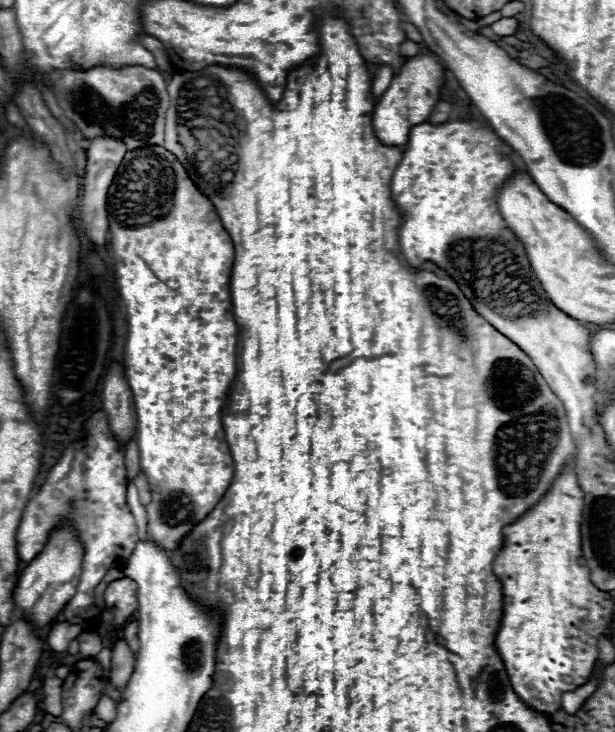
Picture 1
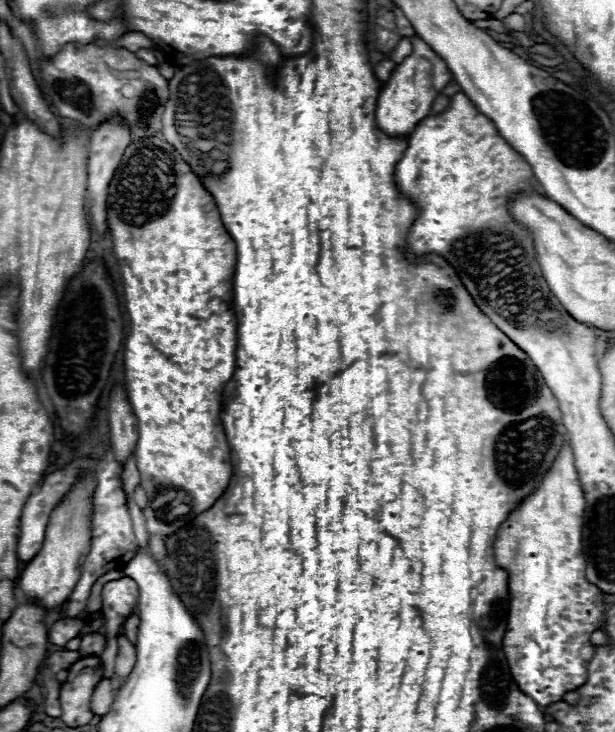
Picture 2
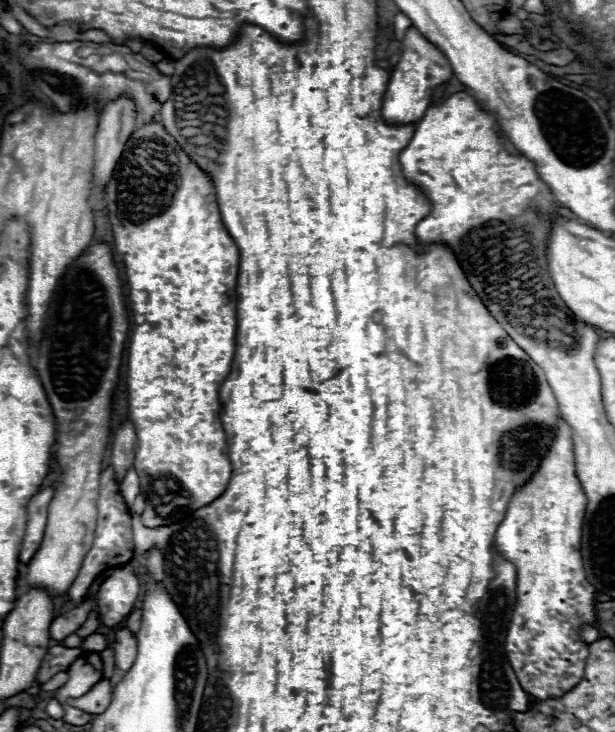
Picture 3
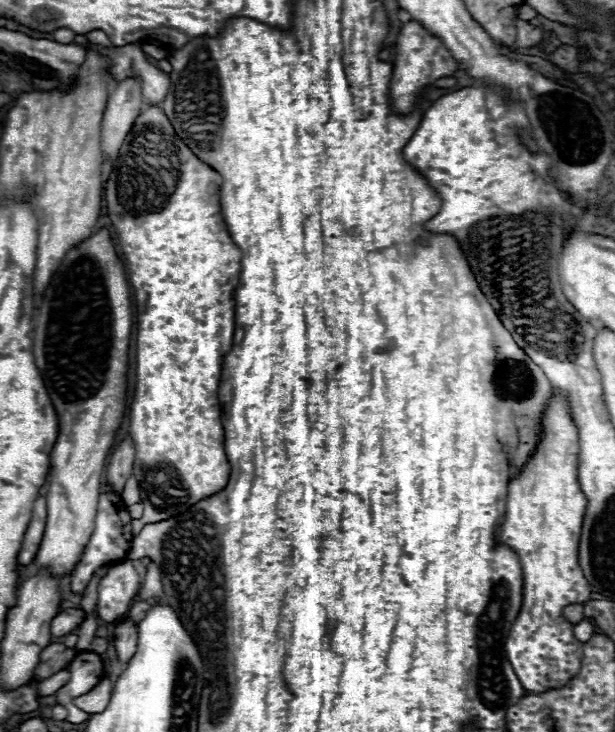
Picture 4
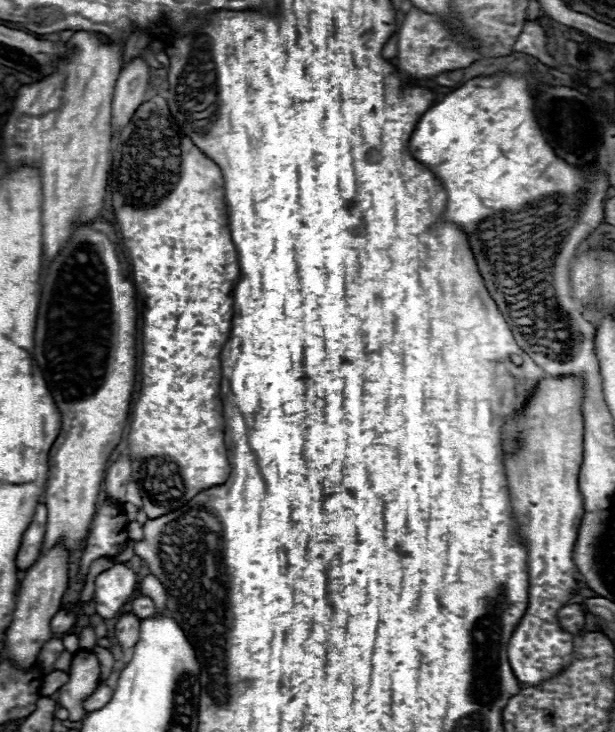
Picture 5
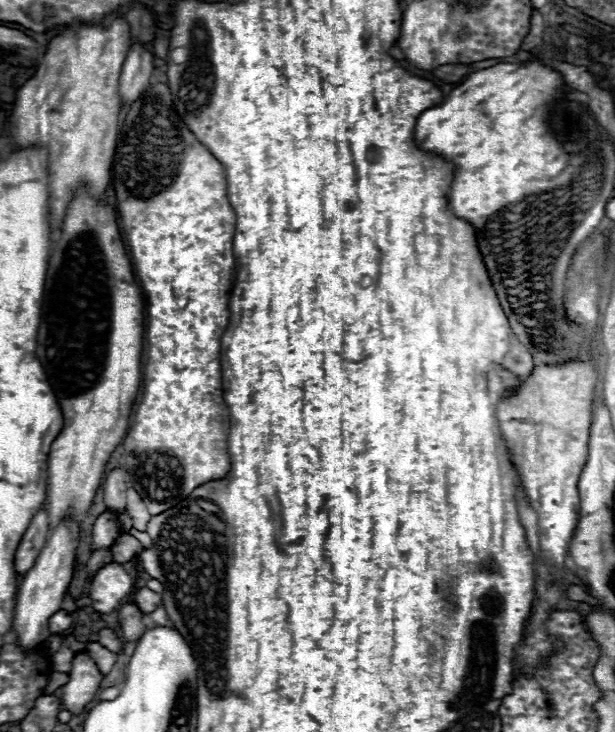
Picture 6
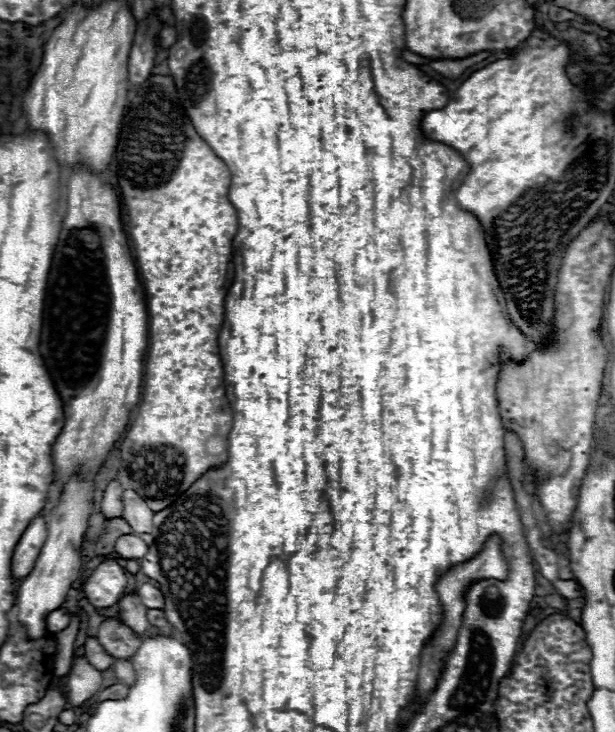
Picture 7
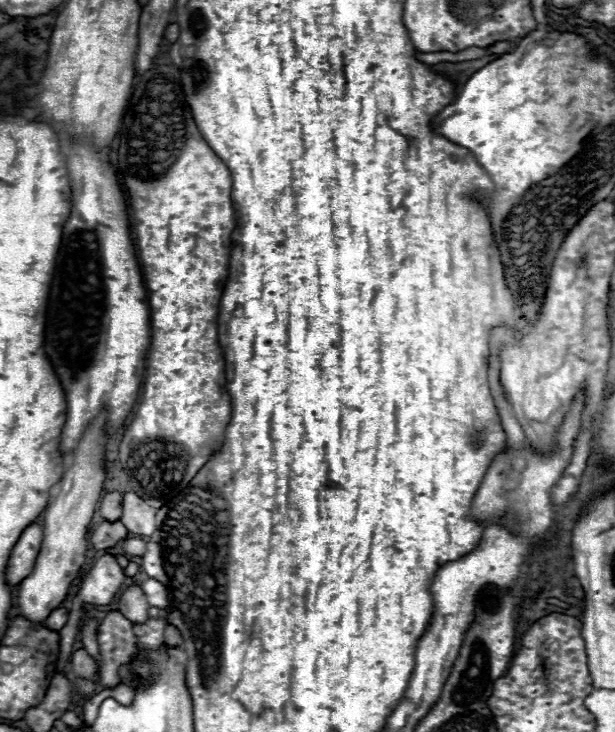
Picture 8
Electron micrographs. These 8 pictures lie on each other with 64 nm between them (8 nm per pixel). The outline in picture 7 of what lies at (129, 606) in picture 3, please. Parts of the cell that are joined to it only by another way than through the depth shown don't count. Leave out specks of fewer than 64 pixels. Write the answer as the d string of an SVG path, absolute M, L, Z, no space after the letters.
M106 558L96 566L92 576L83 583L82 590L92 606L108 608L124 596L126 584L128 578L124 568L116 560Z

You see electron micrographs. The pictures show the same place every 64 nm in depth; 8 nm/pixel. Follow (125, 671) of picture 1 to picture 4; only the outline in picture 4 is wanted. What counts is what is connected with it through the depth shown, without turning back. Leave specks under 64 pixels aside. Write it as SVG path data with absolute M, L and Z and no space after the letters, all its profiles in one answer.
M130 618L118 622L114 630L114 646L122 662L128 662L136 654L136 644L138 644L138 626Z

